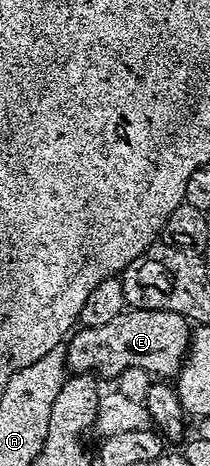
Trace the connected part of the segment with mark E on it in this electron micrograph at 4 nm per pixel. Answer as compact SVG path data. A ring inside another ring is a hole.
M127 309L123 314L113 317L113 321L109 321L109 325L79 327L65 343L67 366L72 372L94 373L99 377L103 377L103 375L116 377L124 373L125 369L130 369L133 366L139 366L152 377L169 377L165 375L175 377L183 367L183 358L186 357L187 348L191 345L192 334L192 324L181 313Z

